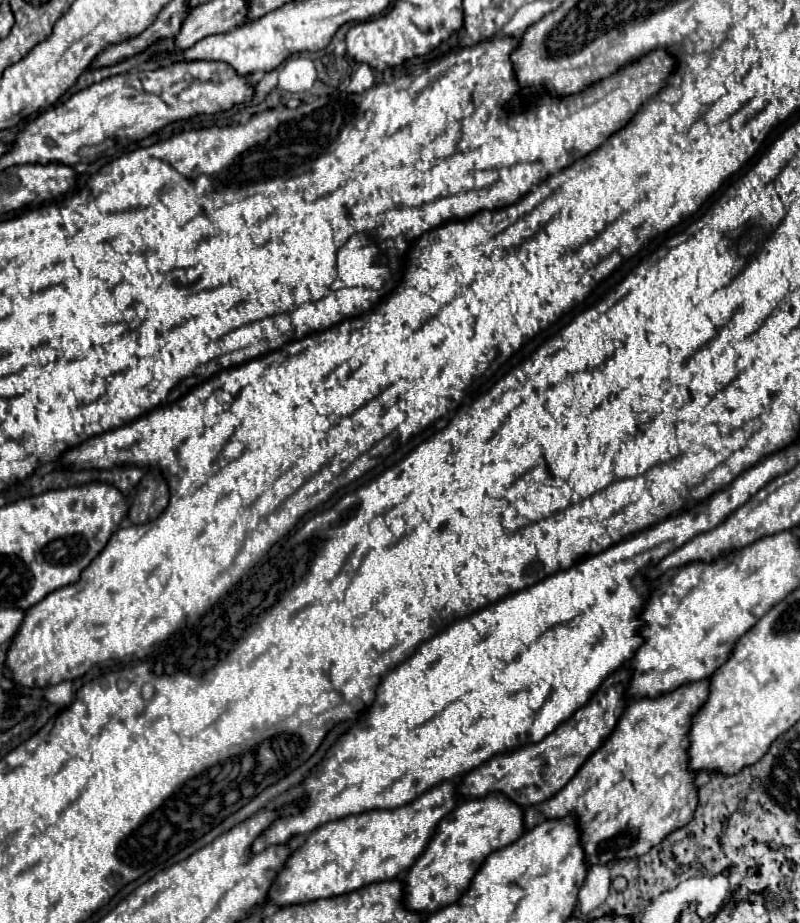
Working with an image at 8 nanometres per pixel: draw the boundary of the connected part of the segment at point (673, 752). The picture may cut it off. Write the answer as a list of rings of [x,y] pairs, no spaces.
[[[709,679],[697,681],[693,685],[685,685],[665,697],[659,699],[639,699],[625,707],[611,735],[603,741],[603,745],[587,757],[577,775],[551,799],[527,807],[525,809],[525,831],[547,819],[563,819],[573,817],[575,827],[581,835],[581,847],[585,851],[585,863],[589,867],[613,863],[621,859],[633,859],[645,855],[653,845],[659,845],[669,833],[689,823],[693,817],[693,809],[697,807],[697,793],[693,779],[687,771],[687,733],[691,725],[691,715],[703,705],[709,693]]]

